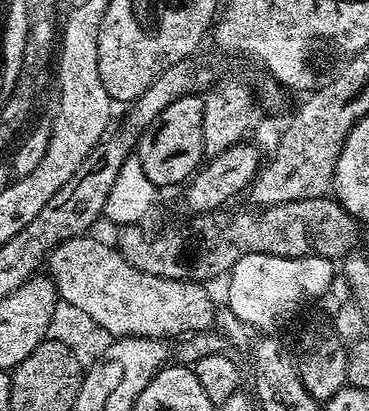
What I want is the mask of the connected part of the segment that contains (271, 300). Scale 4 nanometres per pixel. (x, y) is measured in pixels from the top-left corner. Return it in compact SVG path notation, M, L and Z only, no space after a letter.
M248 254L229 271L229 302L227 308L237 317L238 323L258 326L261 332L269 332L272 326L285 322L300 306L321 298L333 282L334 263L318 254L302 258Z

